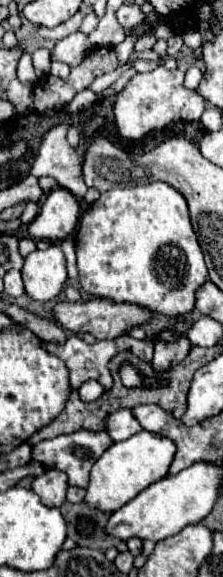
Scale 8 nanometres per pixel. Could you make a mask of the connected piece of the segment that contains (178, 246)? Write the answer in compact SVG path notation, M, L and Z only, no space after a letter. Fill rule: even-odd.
M167 182L123 186L103 192L99 200L93 202L81 216L75 236L75 250L79 270L77 280L87 294L119 304L135 304L153 314L189 314L195 308L195 292L207 280L207 266L197 236L191 228L187 200Z

